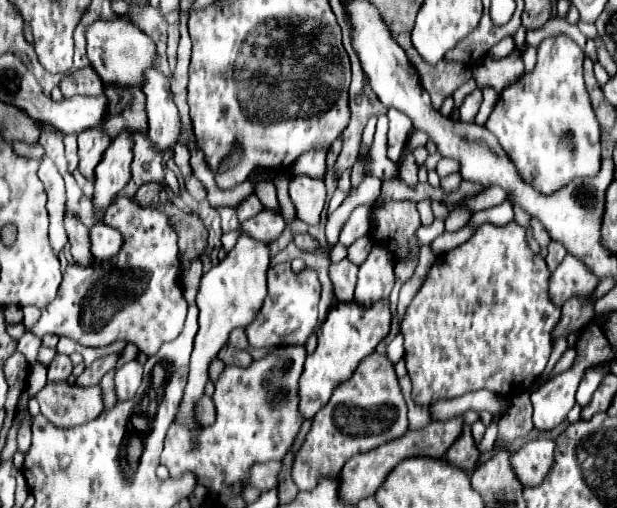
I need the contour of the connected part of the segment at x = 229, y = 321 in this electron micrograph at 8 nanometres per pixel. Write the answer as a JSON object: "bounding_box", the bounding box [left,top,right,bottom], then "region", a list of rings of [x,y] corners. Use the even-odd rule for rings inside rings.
{"bounding_box":[177,233,271,429],"region":[[[241,233],[237,245],[225,255],[225,259],[207,271],[201,279],[199,295],[197,295],[197,307],[199,307],[199,333],[195,337],[195,347],[191,353],[191,371],[189,381],[185,387],[185,395],[177,413],[177,423],[195,429],[195,403],[203,395],[205,383],[207,383],[207,367],[213,357],[217,357],[219,349],[227,343],[229,333],[235,327],[247,327],[253,321],[253,315],[261,309],[261,303],[267,295],[267,269],[271,263],[269,245],[261,243],[245,233]]]}

